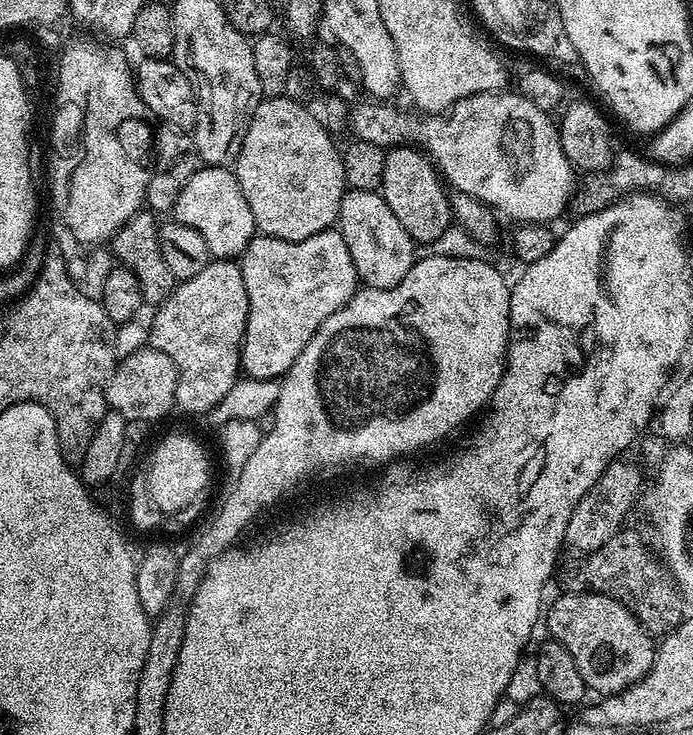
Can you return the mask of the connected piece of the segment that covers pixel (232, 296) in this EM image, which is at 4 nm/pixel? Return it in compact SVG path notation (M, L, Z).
M219 258L209 259L206 266L202 266L202 271L194 274L194 278L189 280L181 280L177 283L176 288L172 291L172 296L166 298L163 304L155 309L156 317L150 321L150 344L162 354L166 354L166 358L170 358L170 362L174 362L176 367L176 404L188 404L188 408L192 412L211 413L214 406L218 406L218 402L222 402L222 398L226 398L226 394L230 394L230 388L237 382L241 375L240 366L240 347L244 345L244 331L246 330L246 322L248 321L248 299L246 298L246 282L242 282L242 270L239 263L235 259L221 260Z

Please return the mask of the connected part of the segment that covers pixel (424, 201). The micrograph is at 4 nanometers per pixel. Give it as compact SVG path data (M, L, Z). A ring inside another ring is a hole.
M419 147L389 148L384 157L386 167L382 169L382 182L378 191L386 206L394 210L394 218L402 222L406 234L410 234L410 238L416 241L417 245L434 242L454 220L449 205L449 193L444 193L445 181L431 159Z

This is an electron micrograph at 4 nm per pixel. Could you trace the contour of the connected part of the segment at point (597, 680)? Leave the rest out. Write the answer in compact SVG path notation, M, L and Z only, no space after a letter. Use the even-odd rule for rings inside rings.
M602 593L563 595L553 602L549 612L547 609L547 635L570 650L570 658L574 658L574 666L578 666L578 674L582 674L585 685L591 691L593 688L603 694L617 694L643 679L655 662L657 645L634 613L624 603Z

